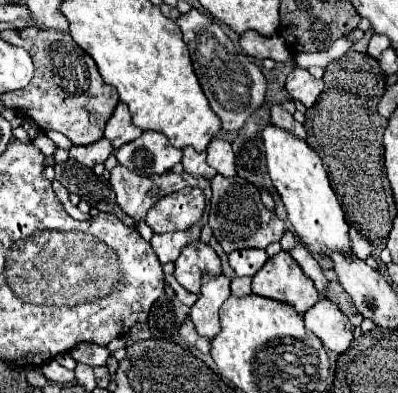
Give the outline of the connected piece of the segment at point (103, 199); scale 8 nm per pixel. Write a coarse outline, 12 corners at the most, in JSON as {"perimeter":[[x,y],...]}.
{"perimeter":[[77,161],[55,163],[55,179],[99,211],[123,213],[109,181]]}

